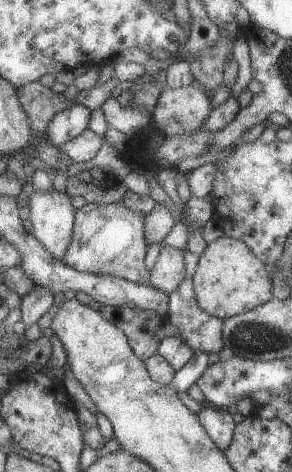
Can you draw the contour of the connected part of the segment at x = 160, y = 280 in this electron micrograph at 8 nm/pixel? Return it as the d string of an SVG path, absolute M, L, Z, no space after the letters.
M161 244L148 283L163 293L171 293L186 276L183 252L172 246Z

